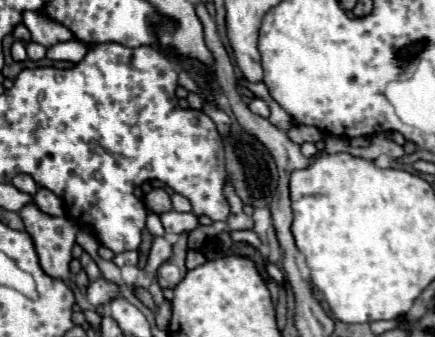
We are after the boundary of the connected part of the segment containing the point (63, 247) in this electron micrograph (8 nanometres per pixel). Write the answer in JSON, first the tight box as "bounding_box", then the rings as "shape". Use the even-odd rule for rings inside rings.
{"bounding_box":[20,204,78,280],"shape":[[[26,204],[20,210],[26,232],[36,244],[42,270],[60,280],[70,280],[68,264],[72,260],[72,246],[78,234],[78,224],[66,216],[48,216],[36,208],[36,204]]]}

